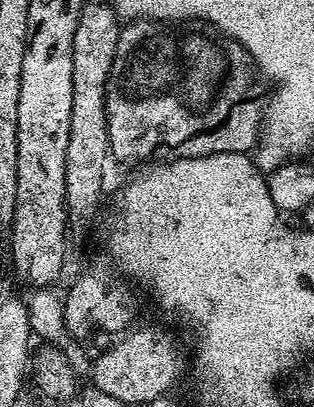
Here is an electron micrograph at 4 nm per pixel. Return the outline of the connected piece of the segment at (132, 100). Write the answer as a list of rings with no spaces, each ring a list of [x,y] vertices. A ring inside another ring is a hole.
[[[198,20],[178,24],[128,21],[119,31],[117,52],[107,81],[110,157],[119,162],[147,164],[152,160],[164,163],[177,158],[254,151],[265,121],[265,106],[259,103],[262,84],[255,61],[244,46],[232,38],[216,36]]]

